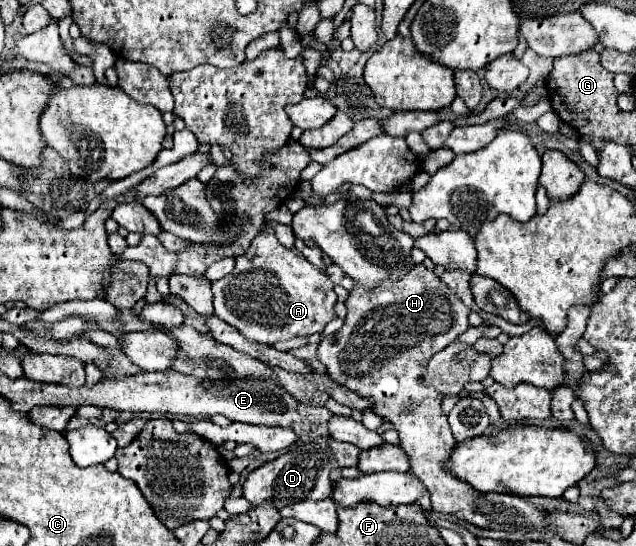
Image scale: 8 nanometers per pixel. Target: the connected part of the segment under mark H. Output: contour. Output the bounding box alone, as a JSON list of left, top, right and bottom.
[318,264,552,530]

